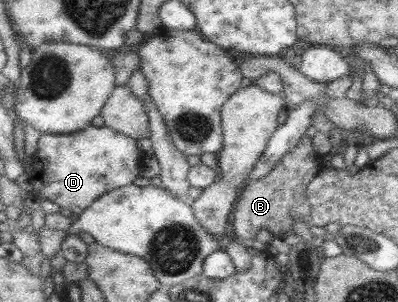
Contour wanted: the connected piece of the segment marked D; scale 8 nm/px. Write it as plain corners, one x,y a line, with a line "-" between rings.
93,124
77,133
45,133
28,171
29,182
37,195
80,215
106,193
130,186
140,177
148,156
139,150
137,141
111,127

